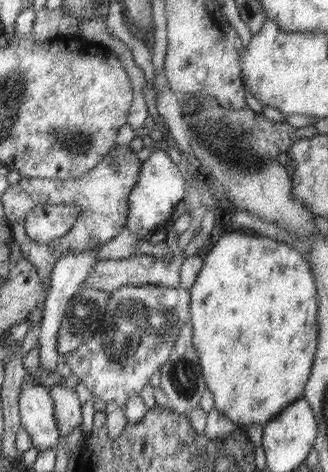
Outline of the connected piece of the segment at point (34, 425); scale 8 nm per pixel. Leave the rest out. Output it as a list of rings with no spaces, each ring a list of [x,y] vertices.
[[[28,377],[19,396],[19,408],[22,426],[25,427],[25,430],[31,436],[33,447],[43,451],[60,444],[61,438],[59,436],[59,429],[57,429],[55,415],[53,415],[53,399],[50,395],[49,386],[41,386],[37,380],[31,380]]]

